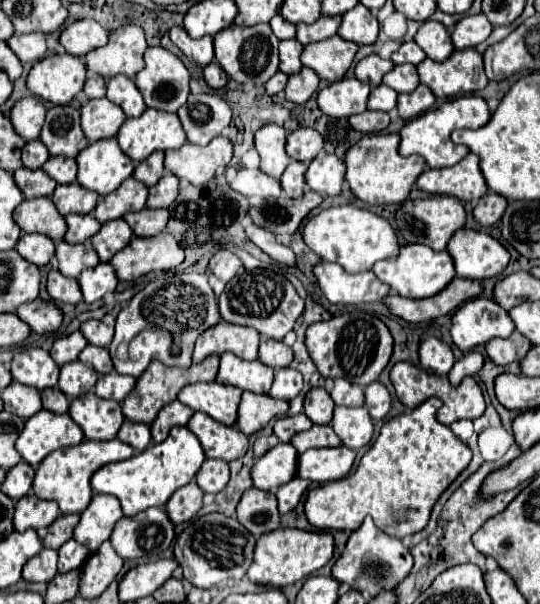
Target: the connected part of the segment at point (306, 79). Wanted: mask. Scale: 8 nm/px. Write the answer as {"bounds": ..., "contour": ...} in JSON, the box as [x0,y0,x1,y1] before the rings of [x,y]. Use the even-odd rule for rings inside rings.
{"bounds":[285,68,319,104],"contour":[[[303,68],[299,74],[291,76],[285,86],[285,98],[293,104],[305,104],[319,86],[319,76],[311,68]]]}

